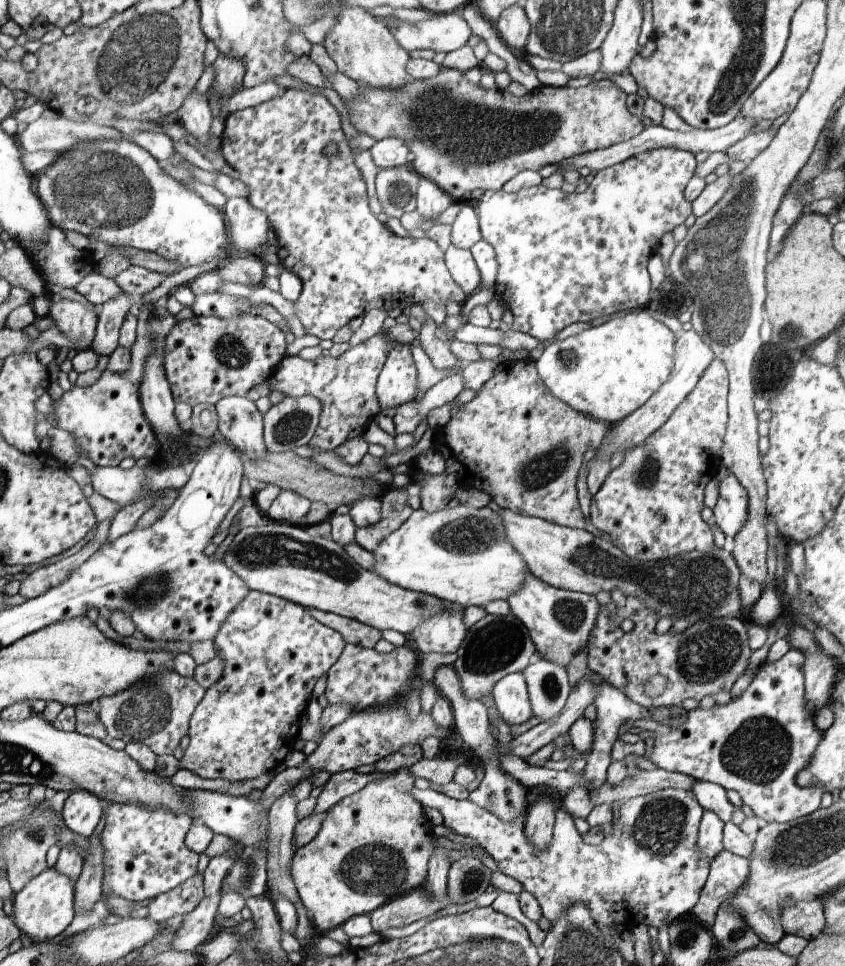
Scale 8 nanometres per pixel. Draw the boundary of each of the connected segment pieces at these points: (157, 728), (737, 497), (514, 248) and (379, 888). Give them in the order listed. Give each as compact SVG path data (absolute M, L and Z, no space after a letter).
M177 672L144 680L127 691L100 699L99 720L105 726L108 740L145 743L154 754L169 755L190 731L191 716L204 698L204 687L193 678L184 678Z
M734 475L726 476L718 488L718 501L710 512L711 521L724 531L725 536L735 538L750 514L749 493Z
M660 147L650 149L636 156L631 156L614 166L598 171L591 185L582 193L565 193L562 189L550 189L546 186L536 186L522 189L515 193L507 193L502 190L494 191L488 200L474 202L476 214L479 218L479 228L482 239L489 242L496 252L498 262L497 283L495 284L495 299L501 305L508 306L514 317L511 330L526 333L540 341L555 340L556 334L576 322L588 322L600 318L600 316L612 316L620 310L637 310L644 306L650 298L650 274L648 274L648 258L659 247L660 238L673 232L676 227L684 225L684 221L692 214L692 205L686 199L687 184L691 182L696 168L696 158L690 151L676 150L674 147Z
M408 766L388 772L384 779L369 782L362 790L354 792L326 811L326 818L318 834L293 854L291 874L306 907L312 926L320 930L332 930L353 916L370 914L383 904L422 887L429 874L430 859L435 855L432 842L432 824L424 812L424 806L415 798L416 776Z

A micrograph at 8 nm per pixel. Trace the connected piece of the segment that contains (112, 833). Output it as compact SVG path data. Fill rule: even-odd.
M112 803L105 811L106 824L99 834L100 846L104 848L104 876L101 890L114 892L126 900L150 900L160 893L176 888L178 884L192 878L198 870L200 857L187 847L187 832L191 830L194 820L186 814L166 812L166 810L152 810L143 804Z

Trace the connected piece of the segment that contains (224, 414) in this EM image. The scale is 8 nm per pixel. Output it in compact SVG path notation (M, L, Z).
M232 396L215 404L218 434L232 442L252 461L262 460L267 452L263 438L263 415L254 401Z

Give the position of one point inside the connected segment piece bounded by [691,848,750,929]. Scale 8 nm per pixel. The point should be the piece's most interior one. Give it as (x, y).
(727, 871)

